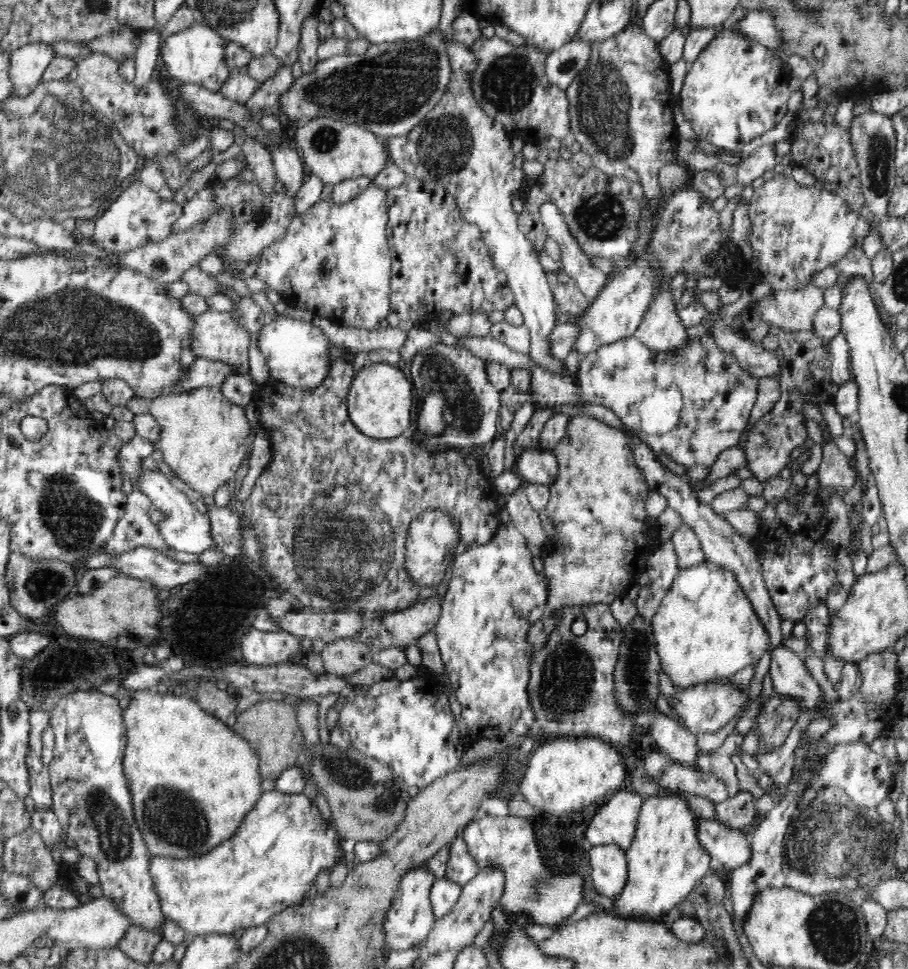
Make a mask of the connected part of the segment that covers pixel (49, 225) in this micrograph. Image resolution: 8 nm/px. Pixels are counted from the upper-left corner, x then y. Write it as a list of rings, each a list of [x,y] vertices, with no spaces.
[[[46,217],[23,223],[22,237],[36,242],[38,246],[59,251],[74,244],[74,237],[71,237],[70,232],[61,226],[61,222]]]

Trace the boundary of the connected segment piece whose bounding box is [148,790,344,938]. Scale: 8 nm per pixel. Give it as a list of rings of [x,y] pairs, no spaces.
[[[276,790],[262,792],[250,812],[237,825],[236,832],[214,845],[208,852],[193,857],[150,855],[148,872],[154,883],[161,911],[178,924],[186,935],[232,934],[262,926],[277,912],[306,897],[320,872],[328,870],[336,859],[344,859],[339,850],[340,834],[322,821],[316,804],[304,794],[280,794]]]

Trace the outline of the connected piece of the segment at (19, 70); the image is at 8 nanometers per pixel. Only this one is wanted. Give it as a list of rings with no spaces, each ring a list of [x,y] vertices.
[[[48,43],[24,45],[9,53],[11,94],[24,96],[39,86],[42,72],[54,56],[54,50]]]

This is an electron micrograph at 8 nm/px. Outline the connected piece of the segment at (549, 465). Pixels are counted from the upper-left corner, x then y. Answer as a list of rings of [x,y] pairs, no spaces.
[[[530,449],[520,454],[520,468],[516,469],[526,483],[540,483],[551,486],[560,476],[560,463],[553,452]]]

